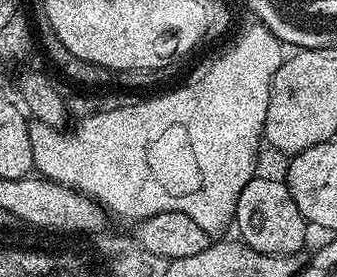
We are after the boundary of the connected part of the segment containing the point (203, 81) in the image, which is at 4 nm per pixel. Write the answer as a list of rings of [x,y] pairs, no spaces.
[[[248,18],[248,21],[241,26],[236,41],[225,52],[218,53],[209,64],[198,65],[189,74],[188,81],[181,88],[172,88],[169,92],[162,93],[161,96],[150,97],[149,100],[140,98],[134,106],[123,106],[119,107],[118,110],[96,113],[84,119],[77,119],[67,130],[57,130],[35,122],[29,123],[33,169],[45,180],[53,180],[62,186],[74,189],[75,192],[83,192],[91,200],[95,200],[105,213],[112,215],[113,212],[114,215],[121,216],[124,220],[139,222],[163,212],[177,212],[178,214],[186,214],[194,222],[198,222],[198,226],[202,226],[202,230],[216,234],[216,232],[222,231],[227,224],[229,227],[235,221],[238,194],[242,194],[246,182],[250,182],[257,175],[256,155],[259,154],[260,144],[262,148],[262,141],[264,140],[266,110],[270,106],[270,90],[274,82],[274,74],[278,74],[278,70],[284,64],[285,59],[286,45],[259,19]]]

